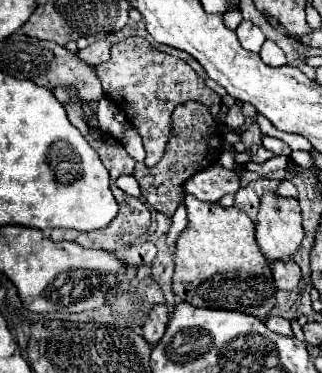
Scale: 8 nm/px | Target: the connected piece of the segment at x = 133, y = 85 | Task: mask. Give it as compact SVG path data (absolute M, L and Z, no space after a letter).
M127 37L115 43L111 47L111 59L93 69L103 85L105 95L125 109L127 121L137 127L139 135L143 137L147 167L155 167L163 157L171 131L171 115L177 105L193 99L207 105L213 117L219 115L221 97L213 93L185 61L157 51L151 43L147 43L145 37Z

